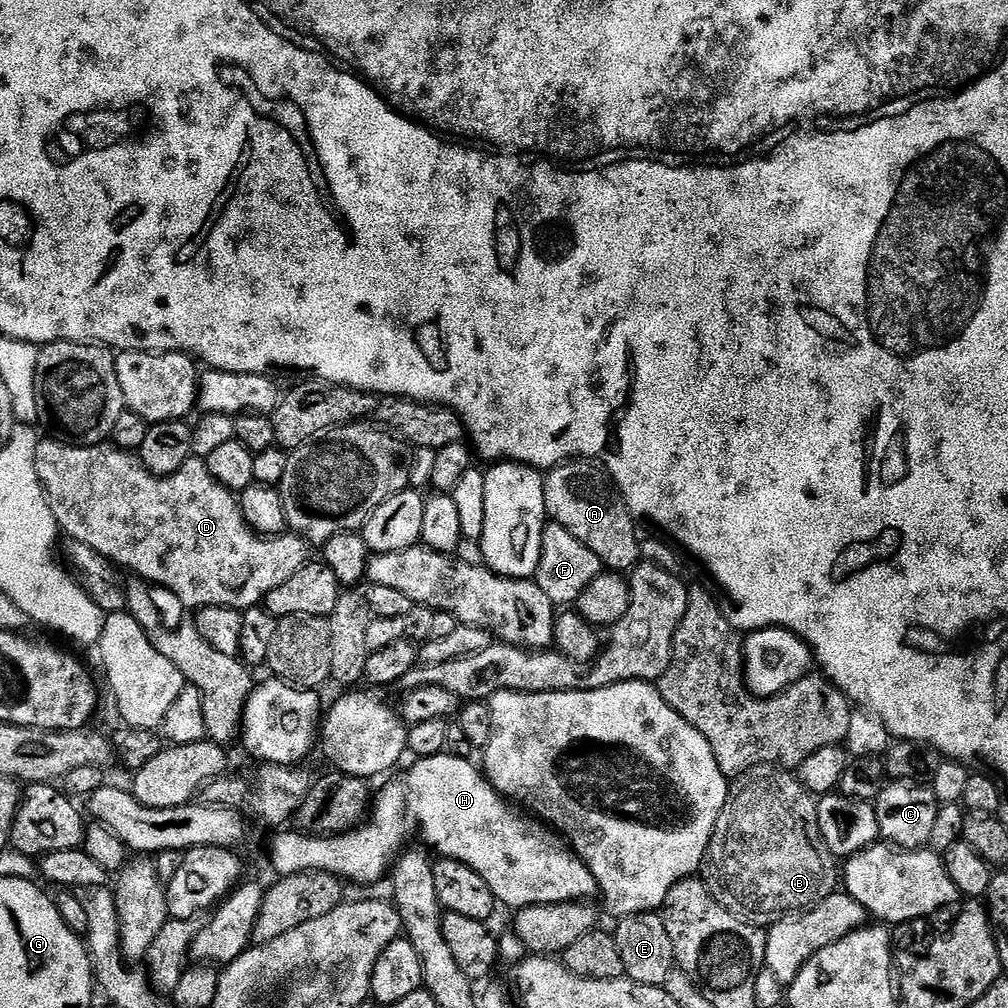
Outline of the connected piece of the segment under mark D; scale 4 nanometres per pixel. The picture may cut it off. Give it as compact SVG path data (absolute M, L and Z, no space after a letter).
M59 438L47 439L42 441L41 444L35 445L36 473L44 488L44 496L48 499L48 505L54 514L59 531L65 537L86 542L86 546L94 546L94 550L98 550L98 554L102 554L107 560L113 560L116 565L129 573L132 571L133 577L147 580L149 585L152 586L161 584L162 587L169 588L186 607L192 608L191 610L202 608L238 608L243 610L263 605L265 598L270 594L270 590L282 586L282 582L286 582L286 578L294 578L294 574L298 574L298 570L302 570L310 563L310 556L308 556L310 545L303 536L281 534L271 537L261 536L260 533L255 532L246 522L244 511L240 509L237 493L230 491L226 486L222 486L222 482L218 482L214 478L214 474L210 474L208 465L203 459L189 458L176 473L169 476L156 476L146 468L139 455L125 452L124 449L117 448L111 443L83 445L69 444Z

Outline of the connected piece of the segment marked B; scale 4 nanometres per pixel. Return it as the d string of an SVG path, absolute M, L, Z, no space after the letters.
M771 764L752 768L739 784L726 798L727 805L718 818L708 852L704 855L702 879L712 897L738 919L761 926L774 925L830 898L838 888L838 860L822 838L817 797L805 790L799 775Z

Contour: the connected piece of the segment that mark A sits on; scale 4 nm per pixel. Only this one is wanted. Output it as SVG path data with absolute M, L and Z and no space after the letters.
M577 458L566 460L544 476L544 493L549 521L561 524L582 546L594 550L605 569L628 574L641 563L641 537L636 537L637 521L630 514L611 476L599 463Z

